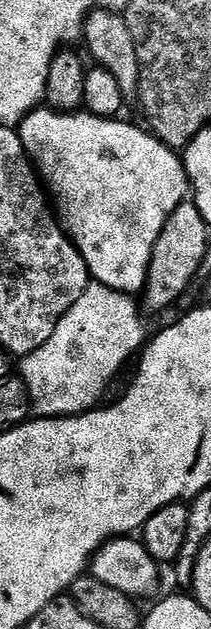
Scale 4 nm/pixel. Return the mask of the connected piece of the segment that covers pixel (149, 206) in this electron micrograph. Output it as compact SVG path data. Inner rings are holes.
M39 108L27 114L21 126L17 127L17 132L26 149L26 155L34 163L34 169L38 171L38 177L52 199L52 206L62 229L66 231L66 235L71 238L74 245L78 247L78 251L84 256L86 266L90 269L91 279L108 288L116 288L125 294L138 296L145 291L148 268L152 260L152 248L156 248L156 240L160 240L160 232L164 232L164 224L168 220L168 216L172 216L172 212L176 212L176 208L181 202L187 201L188 179L183 159L175 151L171 150L169 146L165 146L159 138L155 138L149 129L143 128L141 125L139 125L140 127L129 126L128 123L122 121L98 118L95 114L85 112L59 112L49 108Z

